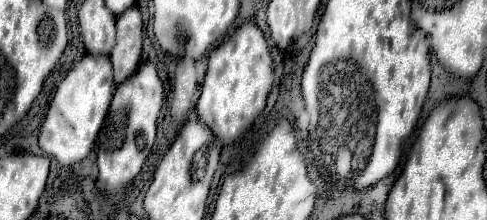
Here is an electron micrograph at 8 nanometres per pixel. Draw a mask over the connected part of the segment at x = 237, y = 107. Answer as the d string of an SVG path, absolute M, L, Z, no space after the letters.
M242 22L242 26L208 56L208 70L196 104L198 118L206 122L222 144L234 142L262 114L272 78L272 56L262 30L254 22Z

